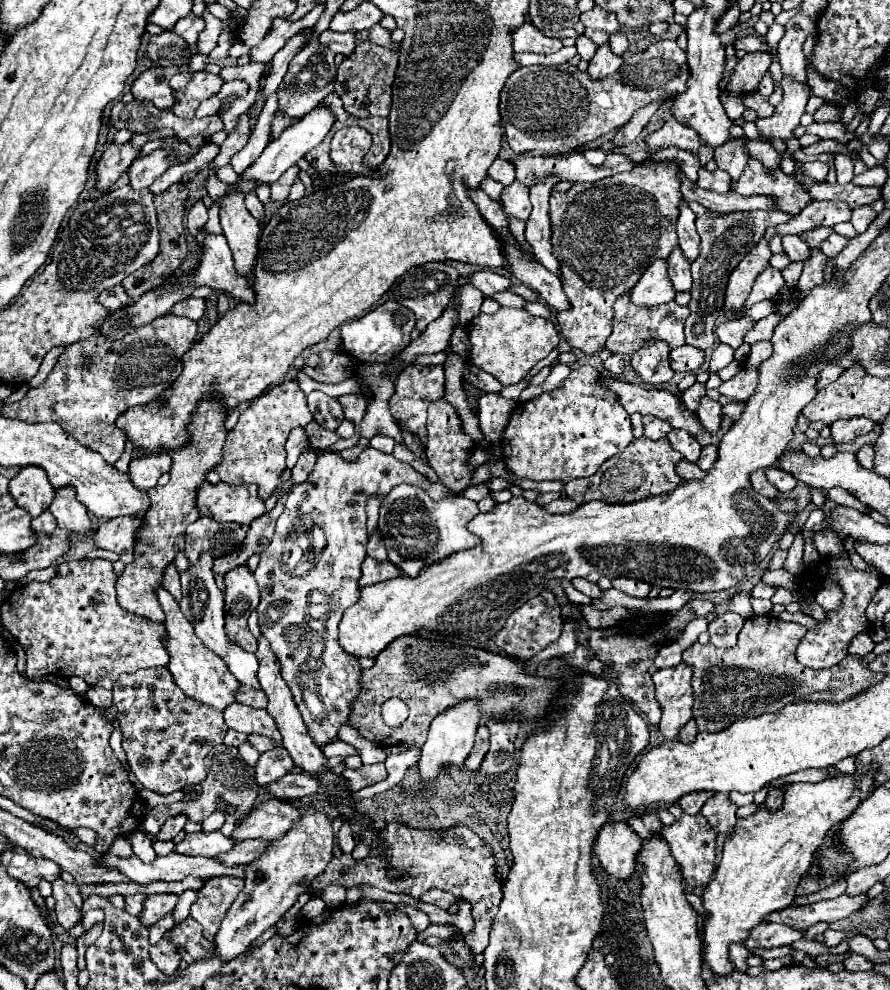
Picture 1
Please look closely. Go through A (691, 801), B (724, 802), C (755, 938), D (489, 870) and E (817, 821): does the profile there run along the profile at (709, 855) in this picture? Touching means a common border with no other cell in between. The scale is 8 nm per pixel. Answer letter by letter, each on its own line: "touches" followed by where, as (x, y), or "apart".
A: touches (691, 814)
B: touches (709, 823)
C: apart
D: apart
E: touches (711, 879)

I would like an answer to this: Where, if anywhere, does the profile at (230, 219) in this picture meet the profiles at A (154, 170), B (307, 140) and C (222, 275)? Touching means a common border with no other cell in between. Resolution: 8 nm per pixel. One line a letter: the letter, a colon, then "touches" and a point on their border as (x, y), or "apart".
A: apart
B: touches (238, 191)
C: touches (232, 255)

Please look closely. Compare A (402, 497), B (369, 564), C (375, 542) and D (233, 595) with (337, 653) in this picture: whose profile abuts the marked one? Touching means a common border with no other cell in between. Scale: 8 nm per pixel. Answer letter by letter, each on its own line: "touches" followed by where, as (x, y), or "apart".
A: touches (419, 488)
B: touches (361, 572)
C: touches (366, 545)
D: touches (258, 589)

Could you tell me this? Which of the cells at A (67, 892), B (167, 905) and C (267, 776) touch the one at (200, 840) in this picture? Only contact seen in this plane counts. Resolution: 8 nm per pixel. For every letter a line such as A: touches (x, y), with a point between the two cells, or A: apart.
A: apart
B: apart
C: apart

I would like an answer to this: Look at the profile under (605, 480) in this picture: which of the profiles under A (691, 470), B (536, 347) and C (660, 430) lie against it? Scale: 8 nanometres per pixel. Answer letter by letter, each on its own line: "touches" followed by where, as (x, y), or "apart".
A: touches (675, 469)
B: apart
C: touches (653, 440)

